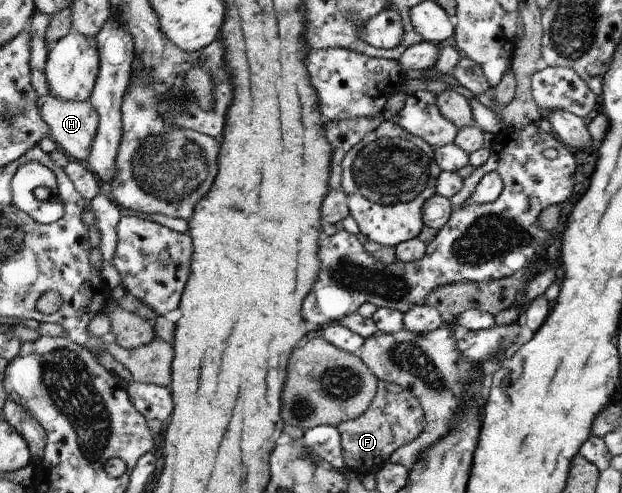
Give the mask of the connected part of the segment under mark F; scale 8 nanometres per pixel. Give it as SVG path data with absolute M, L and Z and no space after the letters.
M379 380L378 393L367 413L337 426L342 436L346 469L358 473L360 477L368 472L376 474L400 446L415 441L423 433L425 425L423 406L410 390Z

